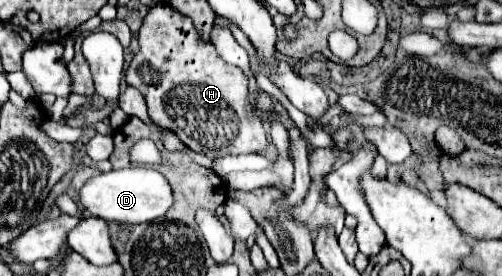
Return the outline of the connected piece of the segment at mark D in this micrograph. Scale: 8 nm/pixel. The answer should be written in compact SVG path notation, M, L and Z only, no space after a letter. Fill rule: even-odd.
M129 167L119 171L109 171L95 175L79 189L79 201L89 215L101 217L105 221L117 221L121 225L147 223L163 217L173 205L173 195L167 179L149 167Z

